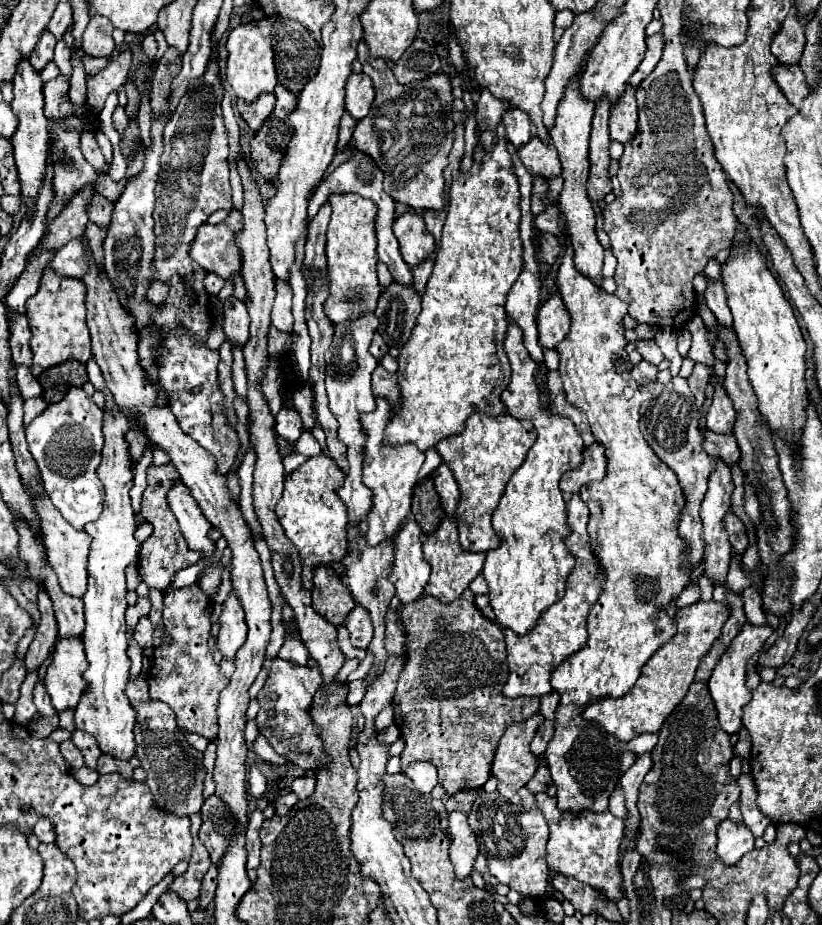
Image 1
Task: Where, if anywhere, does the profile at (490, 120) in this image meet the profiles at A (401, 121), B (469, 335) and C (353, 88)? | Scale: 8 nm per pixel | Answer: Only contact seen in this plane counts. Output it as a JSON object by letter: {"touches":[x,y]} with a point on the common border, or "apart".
{"A":"apart","B":{"touches":[486,130]},"C":"apart"}

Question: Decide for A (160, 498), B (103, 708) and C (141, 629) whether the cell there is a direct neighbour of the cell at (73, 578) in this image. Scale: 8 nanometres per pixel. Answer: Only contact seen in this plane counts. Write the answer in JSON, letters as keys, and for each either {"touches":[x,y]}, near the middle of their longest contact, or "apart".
{"A":"apart","B":{"touches":[87,560]},"C":"apart"}

